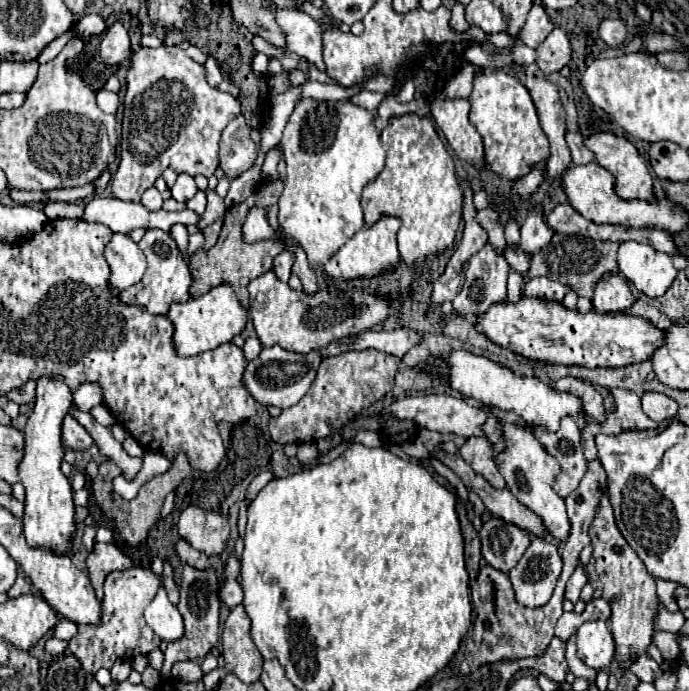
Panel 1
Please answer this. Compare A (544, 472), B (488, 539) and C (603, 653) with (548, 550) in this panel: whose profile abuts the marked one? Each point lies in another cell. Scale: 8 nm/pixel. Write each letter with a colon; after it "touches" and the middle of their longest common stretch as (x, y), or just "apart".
A: touches (553, 539)
B: touches (521, 556)
C: apart

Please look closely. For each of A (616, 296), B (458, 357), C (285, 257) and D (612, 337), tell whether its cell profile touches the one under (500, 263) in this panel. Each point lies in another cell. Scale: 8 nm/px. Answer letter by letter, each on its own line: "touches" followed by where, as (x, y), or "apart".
A: apart
B: apart
C: apart
D: touches (489, 308)

